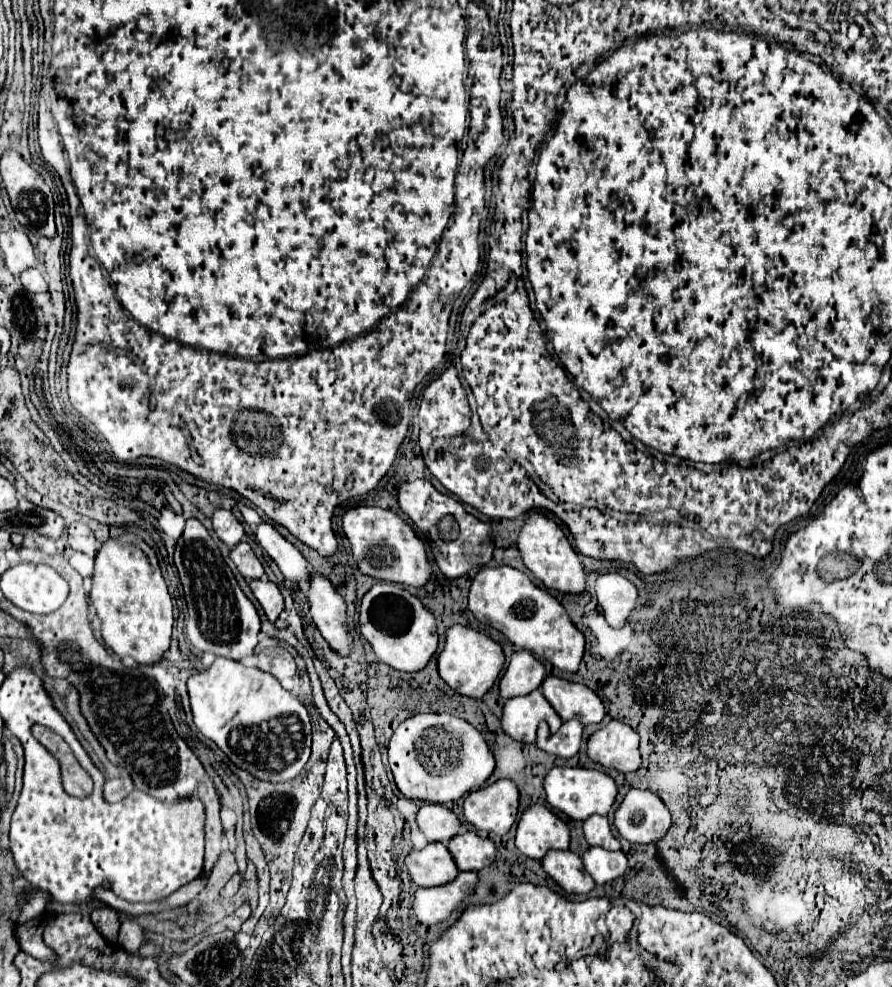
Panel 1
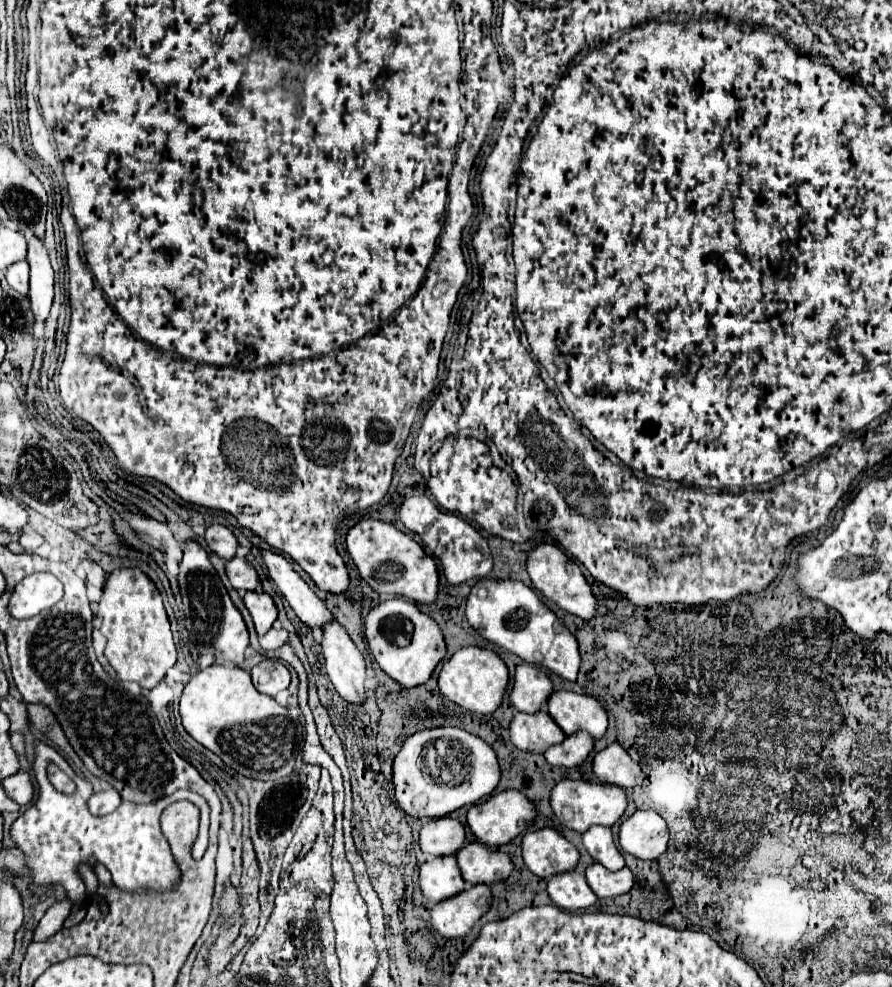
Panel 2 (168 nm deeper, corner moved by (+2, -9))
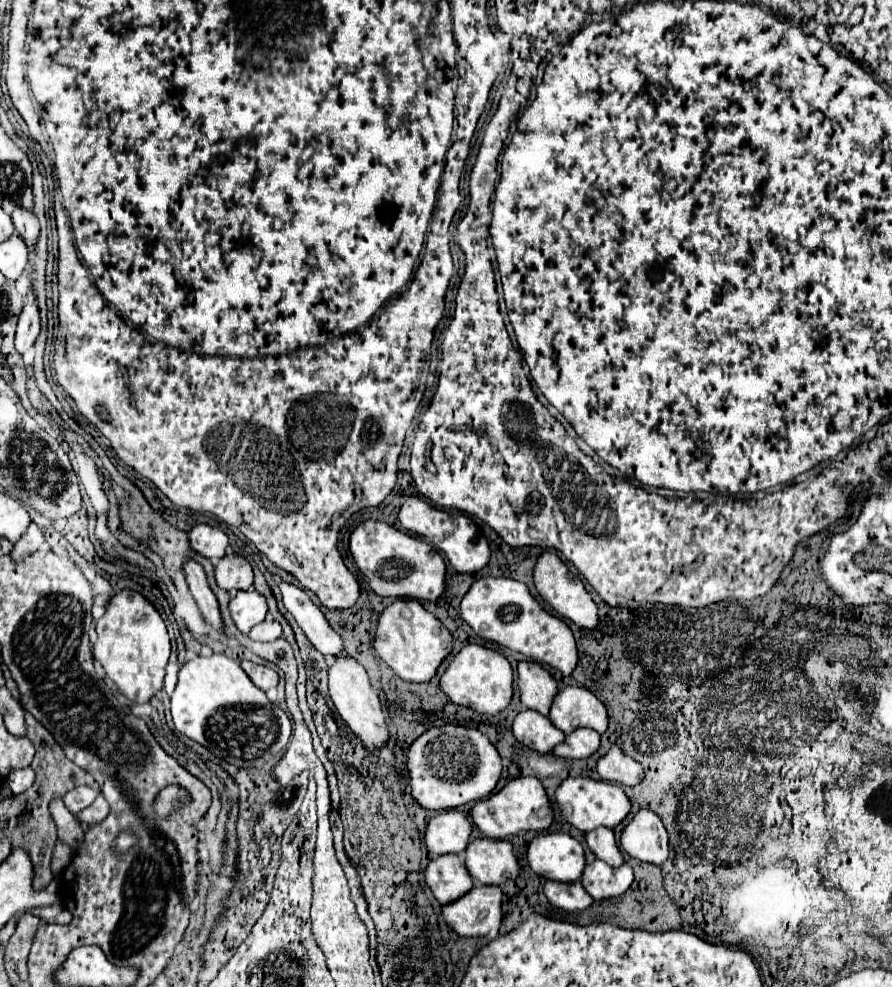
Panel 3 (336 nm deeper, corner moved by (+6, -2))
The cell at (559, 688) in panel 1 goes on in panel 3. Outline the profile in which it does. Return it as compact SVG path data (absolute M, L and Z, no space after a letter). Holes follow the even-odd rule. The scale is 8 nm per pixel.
M564 687L552 701L550 721L566 735L578 727L590 727L604 733L608 715L602 701L584 687Z

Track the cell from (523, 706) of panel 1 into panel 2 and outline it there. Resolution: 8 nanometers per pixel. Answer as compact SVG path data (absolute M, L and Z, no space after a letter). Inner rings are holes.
M516 712L510 724L512 744L524 752L544 754L550 746L560 744L564 738L566 736L560 730L560 726L546 712L536 714Z

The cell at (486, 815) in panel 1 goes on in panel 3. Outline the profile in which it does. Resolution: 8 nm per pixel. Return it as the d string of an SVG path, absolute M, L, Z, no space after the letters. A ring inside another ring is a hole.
M516 777L508 781L498 793L492 793L488 799L480 799L472 807L472 821L484 837L508 839L518 831L546 829L552 823L552 807L542 783L536 777Z

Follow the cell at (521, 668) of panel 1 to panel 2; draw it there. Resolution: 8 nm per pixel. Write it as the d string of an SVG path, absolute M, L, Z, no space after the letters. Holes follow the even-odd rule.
M526 662L516 668L510 702L518 712L534 714L542 710L550 694L552 694L552 682L540 668Z

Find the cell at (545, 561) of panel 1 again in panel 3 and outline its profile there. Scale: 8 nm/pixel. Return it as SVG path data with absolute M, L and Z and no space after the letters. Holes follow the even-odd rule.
M544 551L536 565L534 565L534 585L538 589L538 593L542 595L542 599L560 615L560 617L566 617L570 621L574 621L576 625L580 627L586 627L586 629L594 629L598 625L598 609L596 609L596 603L592 601L590 593L586 591L584 583L580 581L580 577L576 577L568 565L556 555L556 553L550 553L550 551Z

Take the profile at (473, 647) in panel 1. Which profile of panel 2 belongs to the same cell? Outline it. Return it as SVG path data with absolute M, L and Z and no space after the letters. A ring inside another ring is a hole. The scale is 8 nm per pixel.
M466 646L466 648L460 648L442 666L440 676L438 676L438 688L454 704L488 716L502 706L502 700L504 700L504 694L508 688L508 680L510 680L508 668L496 652L486 650L486 648L478 648L478 646Z

